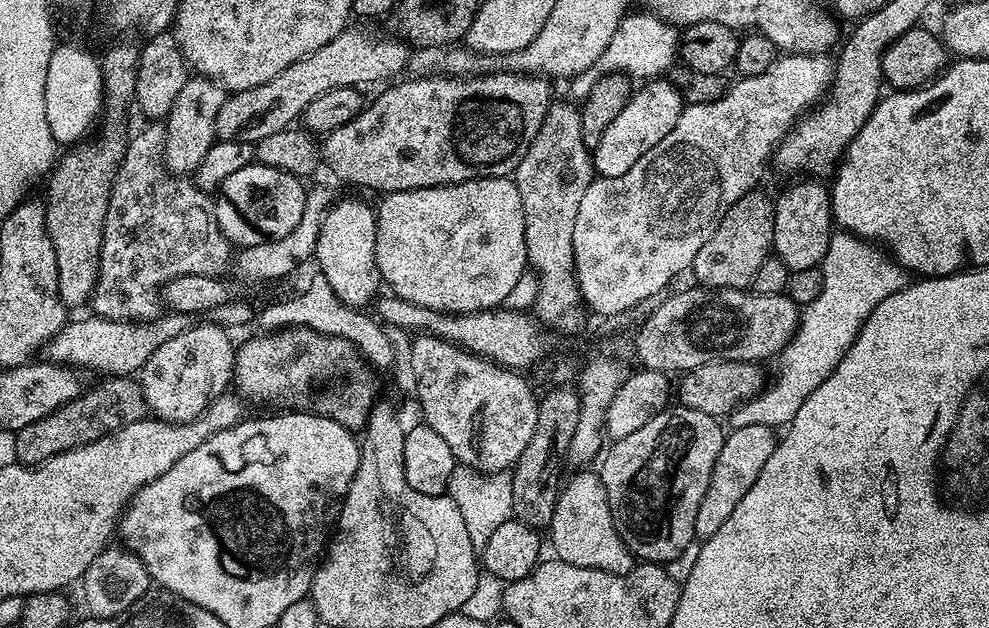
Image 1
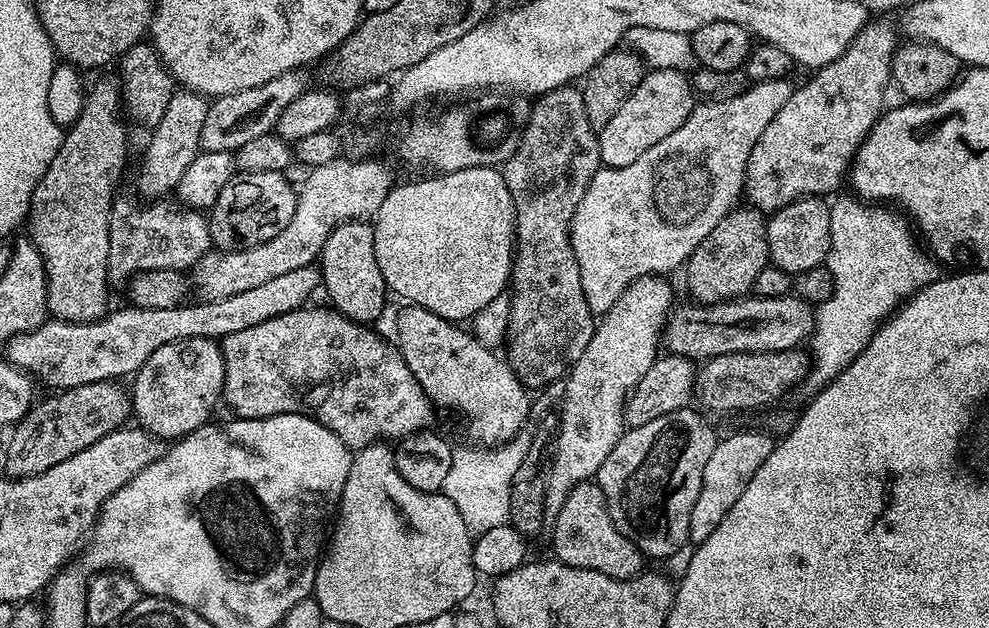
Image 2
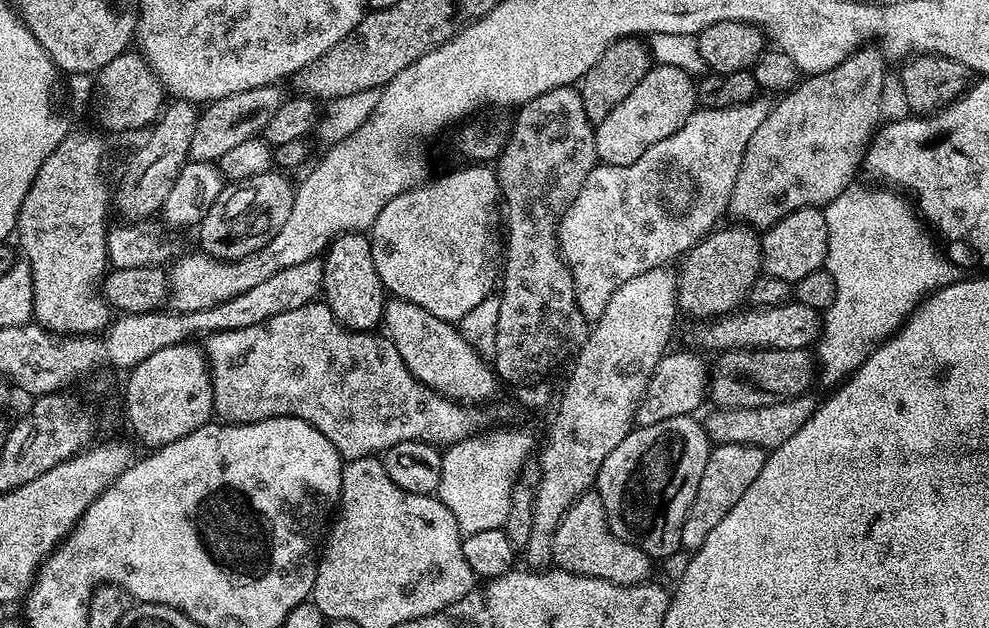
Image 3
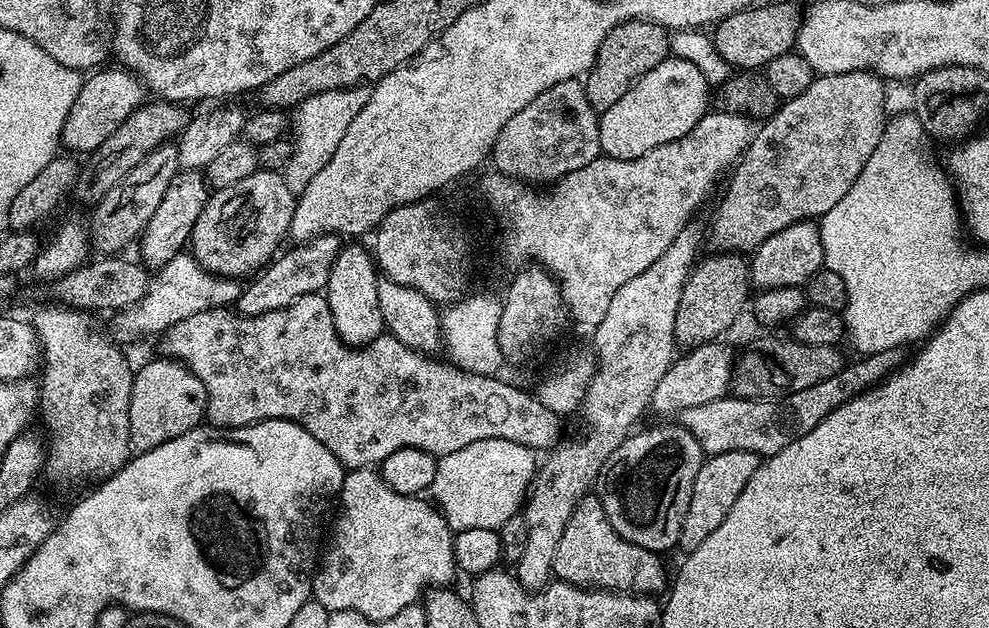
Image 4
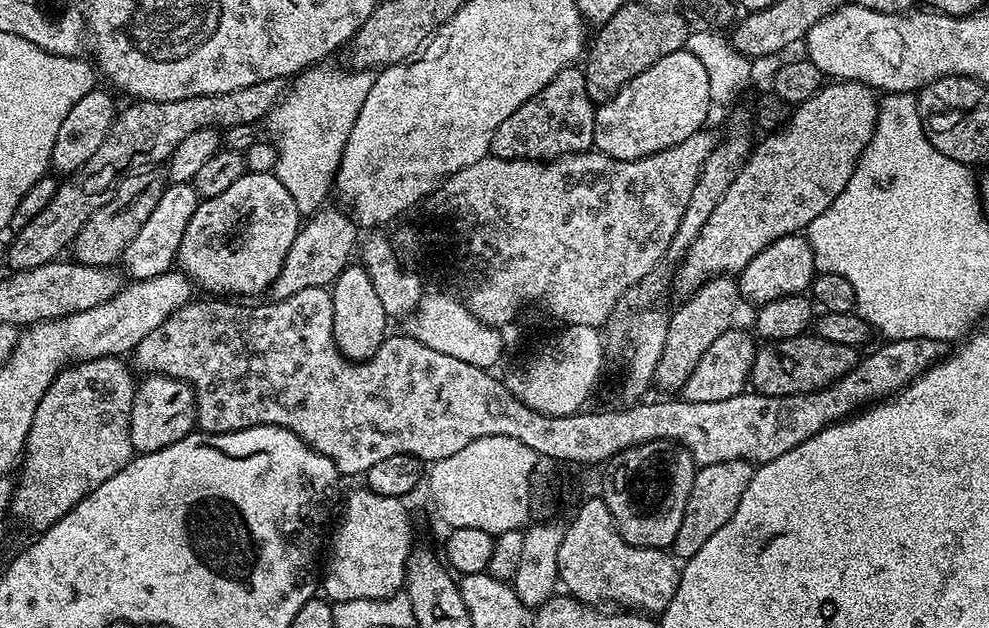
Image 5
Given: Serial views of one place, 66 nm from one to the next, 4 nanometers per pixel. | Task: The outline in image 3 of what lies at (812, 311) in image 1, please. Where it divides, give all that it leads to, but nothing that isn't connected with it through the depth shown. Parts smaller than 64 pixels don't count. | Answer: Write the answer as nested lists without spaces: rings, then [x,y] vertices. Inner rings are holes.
[[[859,186],[848,188],[824,208],[828,231],[826,267],[836,283],[836,297],[822,316],[818,358],[822,363],[822,380],[824,376],[825,382],[831,386],[839,385],[853,372],[857,372],[872,351],[895,336],[933,293],[953,284],[958,278],[955,266],[936,249],[936,244],[932,241],[933,233],[926,227],[921,213],[916,208],[915,210],[906,197],[899,196],[888,188]]]

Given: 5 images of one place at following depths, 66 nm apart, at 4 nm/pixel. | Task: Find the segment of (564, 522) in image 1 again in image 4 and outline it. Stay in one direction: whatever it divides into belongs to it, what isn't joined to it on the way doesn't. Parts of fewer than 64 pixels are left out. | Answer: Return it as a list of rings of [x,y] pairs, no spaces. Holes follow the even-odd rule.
[[[589,494],[578,502],[578,506],[574,506],[574,514],[570,514],[566,530],[562,530],[558,551],[554,553],[552,575],[557,581],[576,588],[656,596],[670,584],[670,572],[664,569],[660,560],[663,559],[657,553],[634,546],[634,542],[626,542],[626,538],[610,526],[599,495]]]

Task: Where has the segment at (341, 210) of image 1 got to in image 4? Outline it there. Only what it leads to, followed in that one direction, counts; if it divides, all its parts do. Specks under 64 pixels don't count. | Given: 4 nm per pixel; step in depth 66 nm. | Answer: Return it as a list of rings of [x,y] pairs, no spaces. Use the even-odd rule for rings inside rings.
[[[348,242],[343,245],[330,270],[326,295],[330,314],[334,318],[334,330],[344,344],[360,348],[374,342],[385,331],[382,306],[378,306],[378,268],[371,251],[363,248],[363,243]]]

